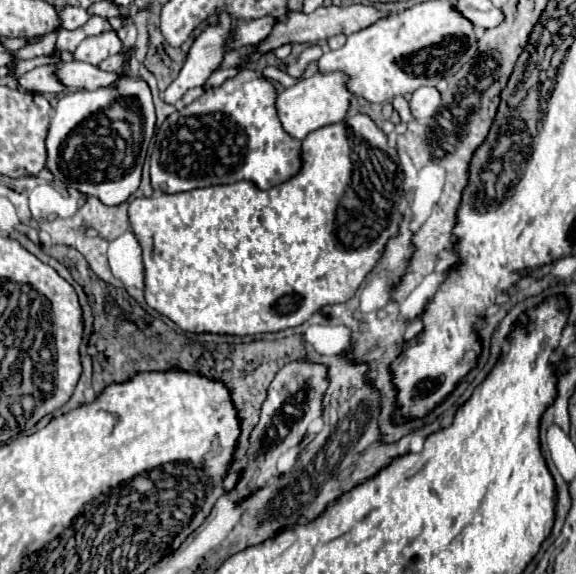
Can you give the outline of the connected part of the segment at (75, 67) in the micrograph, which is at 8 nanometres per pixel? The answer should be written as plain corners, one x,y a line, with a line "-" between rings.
87,62
61,64
57,74
69,90
81,90
81,88
97,90
103,86
113,86
121,78
119,72
107,72
107,70
101,70

